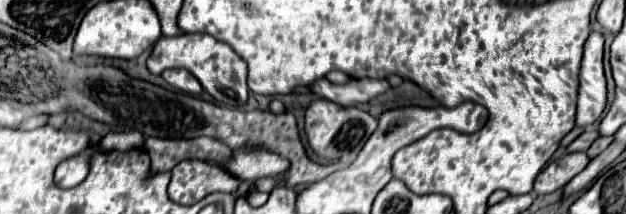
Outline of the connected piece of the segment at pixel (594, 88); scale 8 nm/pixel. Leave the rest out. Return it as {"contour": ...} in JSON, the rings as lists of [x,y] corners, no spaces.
{"contour":[[[591,32],[585,42],[585,54],[581,62],[579,74],[579,100],[577,110],[597,112],[597,118],[605,110],[607,88],[603,74],[603,36],[599,32]]]}

